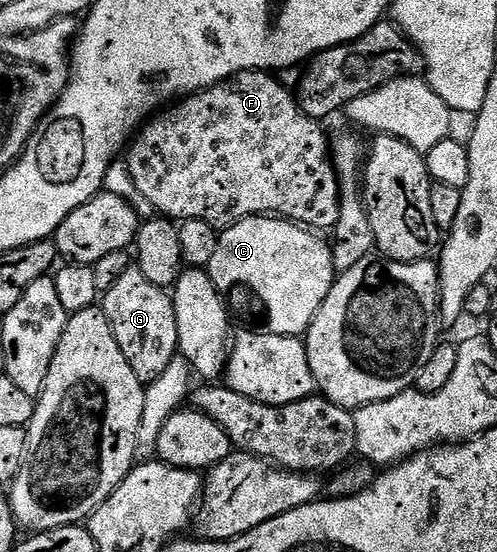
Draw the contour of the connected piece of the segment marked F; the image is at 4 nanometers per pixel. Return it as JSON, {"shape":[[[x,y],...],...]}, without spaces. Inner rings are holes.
{"shape":[[[258,69],[236,73],[230,81],[223,81],[220,85],[203,89],[200,93],[192,93],[191,96],[182,98],[178,103],[164,108],[162,112],[152,116],[136,132],[133,140],[130,142],[129,148],[126,150],[125,164],[129,175],[133,175],[133,183],[137,187],[137,191],[141,195],[145,195],[145,199],[149,199],[152,210],[156,214],[168,219],[174,219],[179,223],[185,221],[204,221],[217,231],[225,230],[239,221],[244,221],[247,217],[258,217],[260,215],[278,215],[312,231],[324,231],[323,229],[327,229],[327,231],[334,230],[339,218],[339,175],[335,172],[333,149],[329,144],[329,137],[327,141],[322,127],[319,126],[322,124],[314,117],[306,117],[301,111],[296,94],[292,90],[290,93],[275,77],[278,76]]]}

